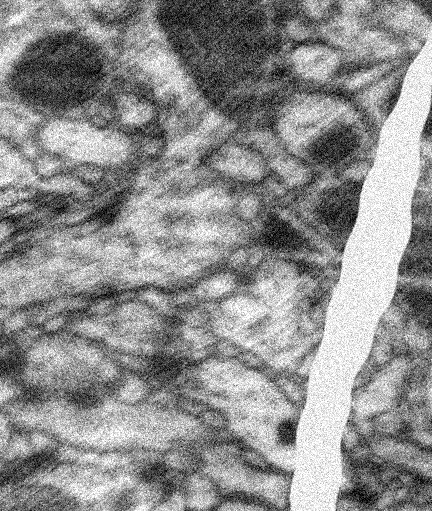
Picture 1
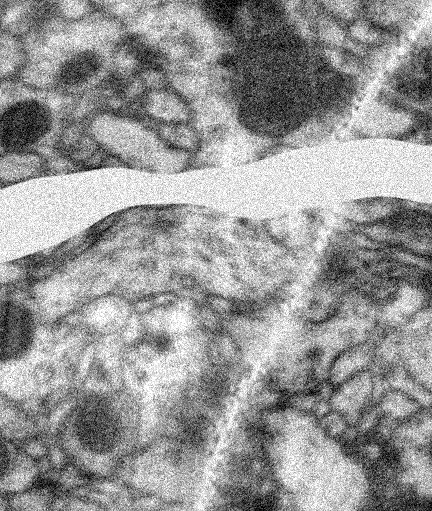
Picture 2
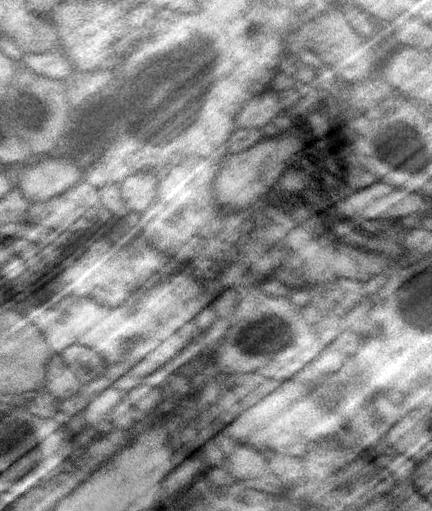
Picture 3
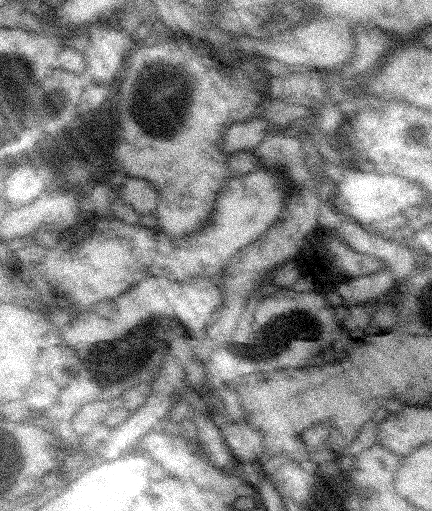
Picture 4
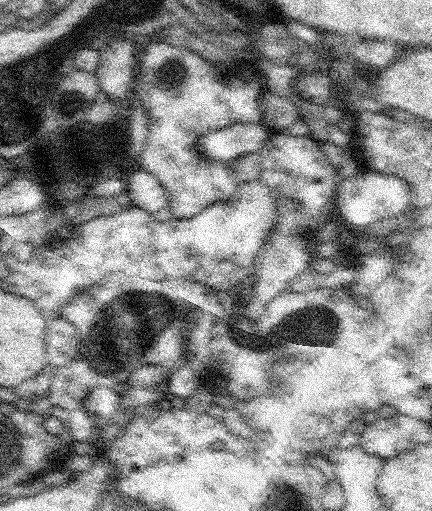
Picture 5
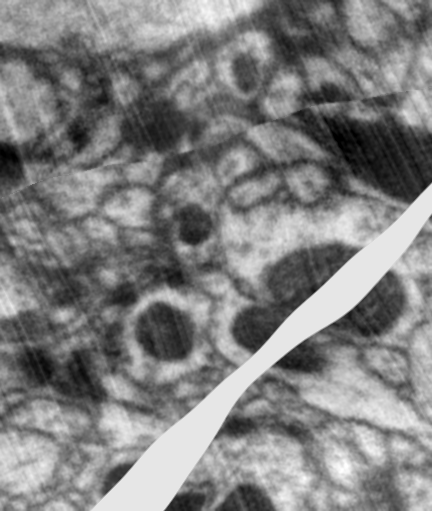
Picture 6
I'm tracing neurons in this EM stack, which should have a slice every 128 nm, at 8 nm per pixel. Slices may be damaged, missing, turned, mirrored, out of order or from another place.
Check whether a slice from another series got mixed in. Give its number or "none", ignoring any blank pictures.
none

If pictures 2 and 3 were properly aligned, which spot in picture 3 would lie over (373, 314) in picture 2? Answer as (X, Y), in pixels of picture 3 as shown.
(69, 319)

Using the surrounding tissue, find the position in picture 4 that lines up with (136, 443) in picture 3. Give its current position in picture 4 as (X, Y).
(123, 446)

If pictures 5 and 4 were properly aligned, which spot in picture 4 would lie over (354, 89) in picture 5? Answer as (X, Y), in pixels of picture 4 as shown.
(341, 92)

